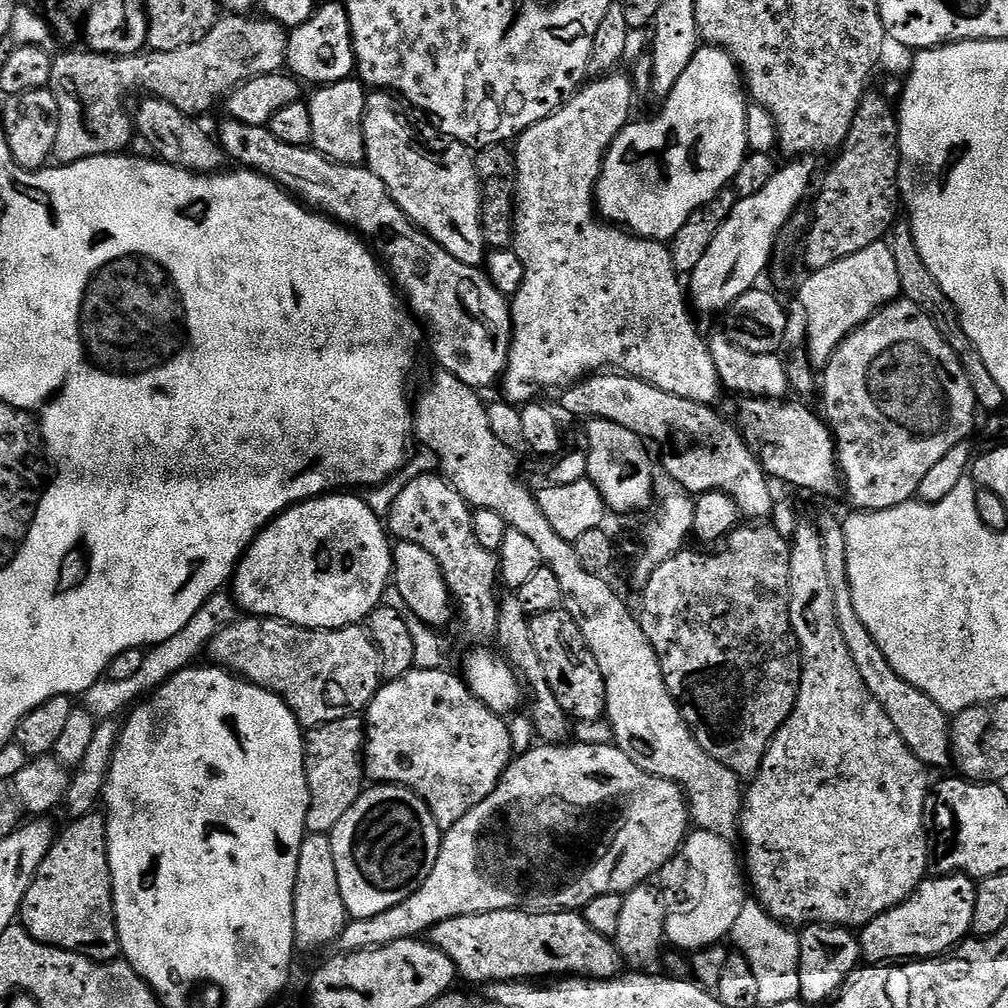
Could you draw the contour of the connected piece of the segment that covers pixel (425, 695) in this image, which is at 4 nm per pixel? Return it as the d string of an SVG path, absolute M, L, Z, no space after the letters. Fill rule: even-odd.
M415 667L412 671L402 674L396 680L381 683L380 689L374 694L372 701L366 709L366 731L364 733L364 770L367 779L381 784L399 784L402 788L408 788L415 792L423 800L426 807L432 812L436 824L440 829L447 830L454 825L478 802L482 802L498 786L498 782L504 777L504 772L514 759L514 753L510 746L510 730L508 720L503 715L492 712L480 699L468 689L467 684L459 675L448 672L444 668L438 670L422 670Z

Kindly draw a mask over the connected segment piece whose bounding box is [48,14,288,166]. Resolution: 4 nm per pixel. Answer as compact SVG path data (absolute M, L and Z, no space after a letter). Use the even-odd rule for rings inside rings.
M221 15L202 42L182 46L182 50L145 50L135 56L110 56L91 50L57 55L48 83L50 95L60 110L58 142L54 142L52 151L55 163L63 166L86 158L123 153L132 136L134 140L134 116L124 105L128 92L154 95L170 102L170 106L178 106L186 115L200 118L237 85L281 71L287 63L287 31L269 18L254 17Z

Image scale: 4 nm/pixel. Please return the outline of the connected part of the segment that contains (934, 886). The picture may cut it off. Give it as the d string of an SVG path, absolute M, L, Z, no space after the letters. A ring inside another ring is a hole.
M953 874L925 878L915 892L898 906L886 910L859 929L861 957L869 965L884 966L909 958L931 958L952 951L971 933L977 881Z

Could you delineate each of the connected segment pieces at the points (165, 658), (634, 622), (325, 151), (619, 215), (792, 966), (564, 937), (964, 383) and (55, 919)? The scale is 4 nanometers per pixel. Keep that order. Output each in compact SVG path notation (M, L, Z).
M219 592L212 595L178 634L174 634L173 638L168 638L166 642L153 645L145 653L142 667L133 677L117 682L102 678L98 683L95 683L82 698L84 707L97 721L115 719L142 697L156 691L173 673L180 672L184 667L189 667L195 661L193 659L207 649L208 643L214 635L227 625L234 623L237 618L238 605L229 593Z
M440 370L433 378L432 385L414 400L414 415L412 426L415 439L421 440L423 447L436 456L439 471L445 480L462 494L468 507L475 510L498 510L498 515L508 523L509 528L519 530L534 541L536 549L542 554L544 567L554 570L558 583L562 585L567 603L574 609L578 626L582 630L582 638L590 646L590 654L594 654L594 662L598 662L598 670L602 670L602 678L606 682L606 706L608 711L606 719L612 728L612 738L616 747L621 748L634 762L634 766L642 766L646 774L654 774L658 778L666 778L678 785L688 800L690 820L697 829L710 831L711 834L720 835L722 838L735 841L740 826L740 810L744 806L744 792L742 781L722 762L710 758L702 746L694 738L690 726L685 722L680 706L670 694L664 681L662 666L658 662L658 654L654 654L654 646L646 638L639 619L628 609L628 604L604 581L605 577L598 572L586 570L582 562L578 562L578 554L573 541L560 537L554 531L538 510L538 502L533 489L528 489L522 481L516 480L520 468L516 465L517 453L511 452L502 441L490 430L488 417L488 404L480 401L481 393L475 388L466 386L454 378L454 374Z
M349 78L333 84L322 84L315 89L306 103L310 110L313 130L311 147L321 152L328 160L339 164L365 163L366 142L364 141L364 115L368 105L368 92L359 79Z
M701 47L694 54L690 66L686 66L686 71L682 73L682 78L678 78L678 86L674 86L674 90L670 90L670 94L659 105L660 113L653 120L644 120L641 124L629 122L614 138L614 142L609 146L607 154L604 155L604 165L596 183L594 207L597 213L607 223L623 226L634 236L643 236L646 240L671 242L678 234L678 230L682 230L682 226L686 226L686 218L690 218L690 214L694 214L694 210L706 206L722 189L729 187L730 182L735 181L738 174L738 166L742 166L745 156L749 155L748 143L746 142L746 110L748 106L749 101L746 99L746 88L742 83L739 68L732 61L732 56L728 52L723 52L721 48Z
M747 902L734 923L730 940L736 943L735 951L748 959L750 970L754 970L754 978L758 978L761 1005L778 1006L799 997L800 937L791 927L774 919L759 902Z
M498 910L446 918L432 928L430 942L454 962L463 979L465 976L479 986L495 984L497 980L564 978L569 974L608 980L622 972L621 954L615 943L590 927L579 911Z
M903 298L893 300L885 308L879 308L868 321L860 328L855 328L840 343L838 350L834 350L828 365L822 369L822 392L823 388L825 412L823 415L832 429L832 435L836 441L836 458L842 477L842 488L846 496L848 492L848 500L853 504L851 507L861 512L881 512L882 510L890 510L894 506L909 503L917 495L922 478L950 450L953 450L954 446L967 441L970 437L968 435L972 432L972 427L976 424L978 405L974 398L974 390L970 386L970 378L966 378L966 370L962 366L962 362L954 354L954 350L950 350L946 338L942 338L942 334L938 334L938 326L934 326L934 322L922 311L920 305Z
M94 811L75 817L71 823L52 841L52 849L42 858L42 866L38 866L30 890L24 895L18 920L38 942L49 944L54 940L55 948L77 952L92 960L114 960L121 950L112 901L112 871L108 865L108 822L99 811Z

